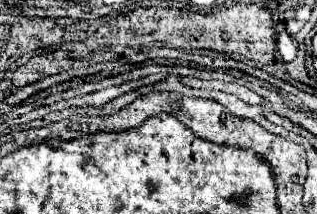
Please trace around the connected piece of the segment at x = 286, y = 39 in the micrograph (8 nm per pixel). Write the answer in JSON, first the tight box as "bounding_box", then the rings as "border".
{"bounding_box":[277,31,297,63],"border":[[[281,31],[281,33],[277,35],[277,49],[279,49],[279,53],[281,53],[281,57],[283,57],[285,63],[295,61],[295,57],[297,57],[297,45],[295,45],[295,41],[289,37],[289,33]]]}

